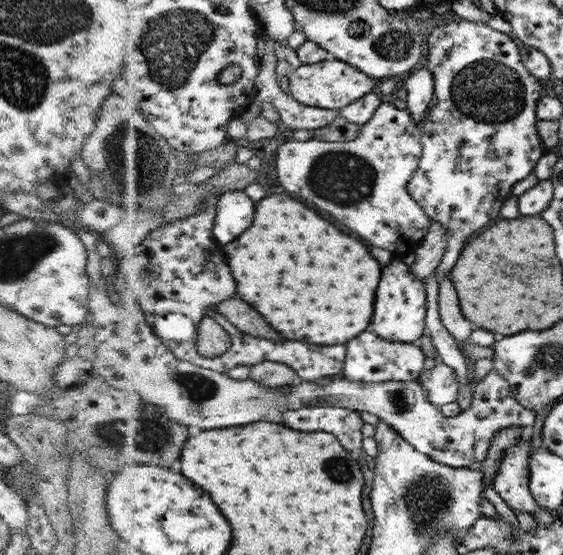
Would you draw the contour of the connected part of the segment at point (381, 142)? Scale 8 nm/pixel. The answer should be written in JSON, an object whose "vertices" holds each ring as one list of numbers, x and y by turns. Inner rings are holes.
{"vertices":[[380,103,372,120,363,126,356,140,333,142,312,138,284,143,277,155,278,183,288,194,306,198,318,208,336,216,340,222,350,224,350,230,358,232,366,240,374,240,374,246,389,250,394,257,414,254,432,226,425,209,408,192,408,184,422,156,421,132,421,127,411,119,407,109]]}

